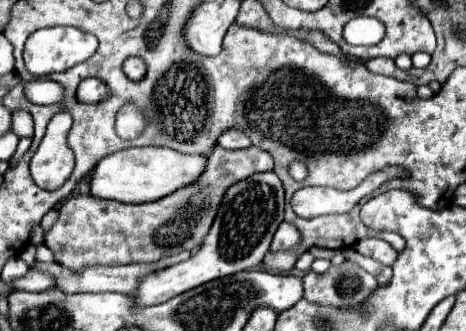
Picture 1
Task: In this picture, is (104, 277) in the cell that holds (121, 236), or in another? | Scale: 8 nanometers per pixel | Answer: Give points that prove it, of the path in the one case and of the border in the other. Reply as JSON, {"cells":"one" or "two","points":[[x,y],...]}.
{"cells":"two","points":[[55,263],[66,266],[72,272],[80,273],[85,267],[154,263],[183,251],[190,251],[191,253]]}

